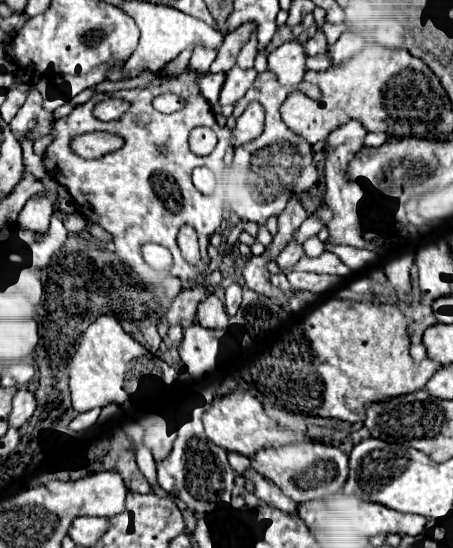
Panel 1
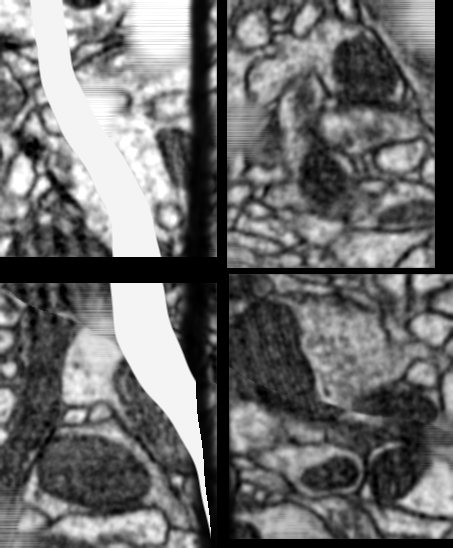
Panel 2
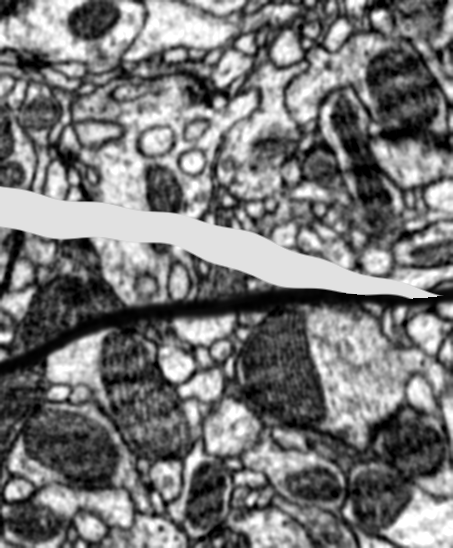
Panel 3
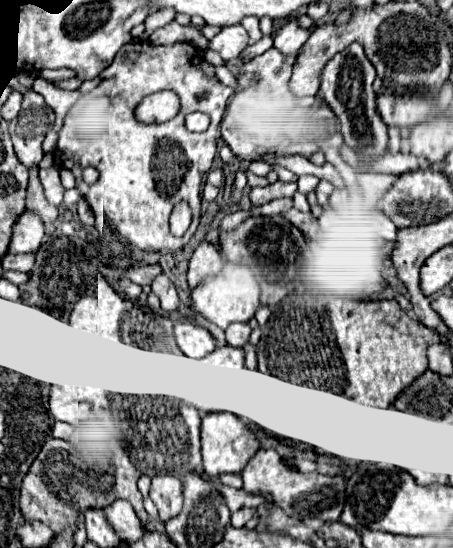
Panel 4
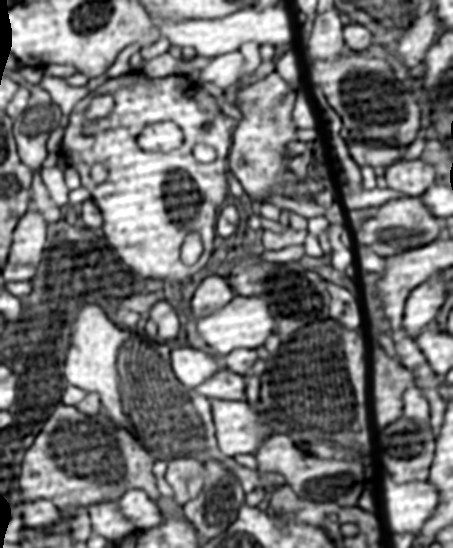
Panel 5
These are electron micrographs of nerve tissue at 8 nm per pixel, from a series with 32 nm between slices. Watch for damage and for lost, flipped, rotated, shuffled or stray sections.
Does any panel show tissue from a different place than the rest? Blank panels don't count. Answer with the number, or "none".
none

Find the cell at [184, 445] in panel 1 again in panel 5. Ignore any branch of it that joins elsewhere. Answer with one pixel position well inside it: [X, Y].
[214, 511]

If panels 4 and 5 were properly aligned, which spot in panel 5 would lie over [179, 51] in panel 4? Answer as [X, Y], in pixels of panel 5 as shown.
[174, 83]

